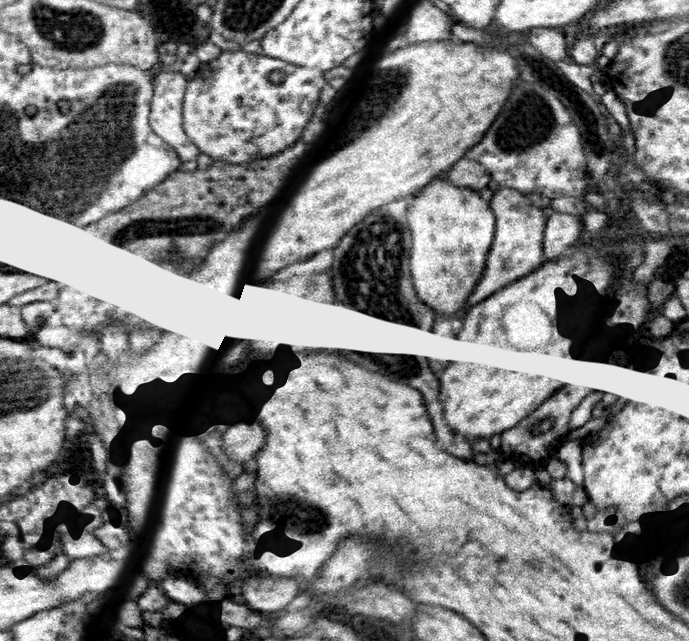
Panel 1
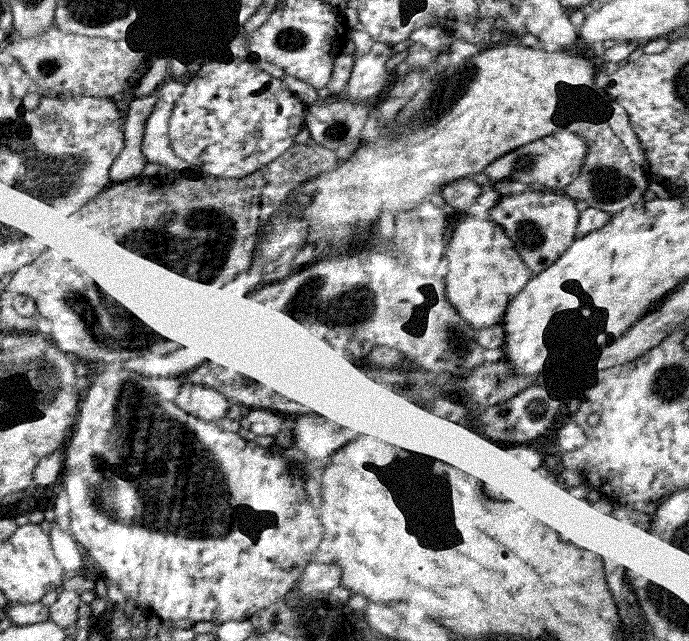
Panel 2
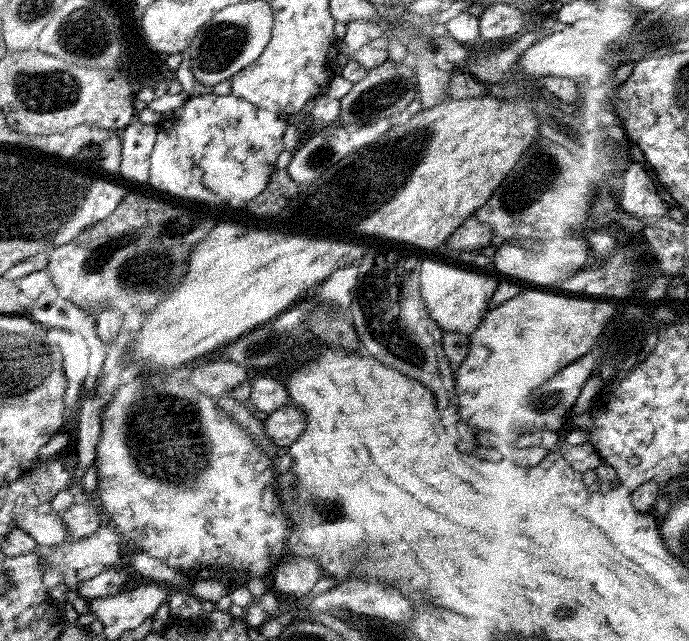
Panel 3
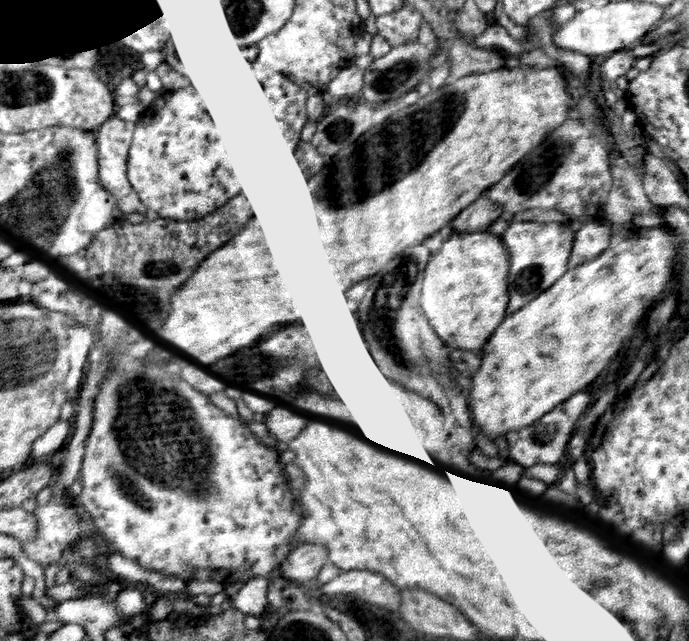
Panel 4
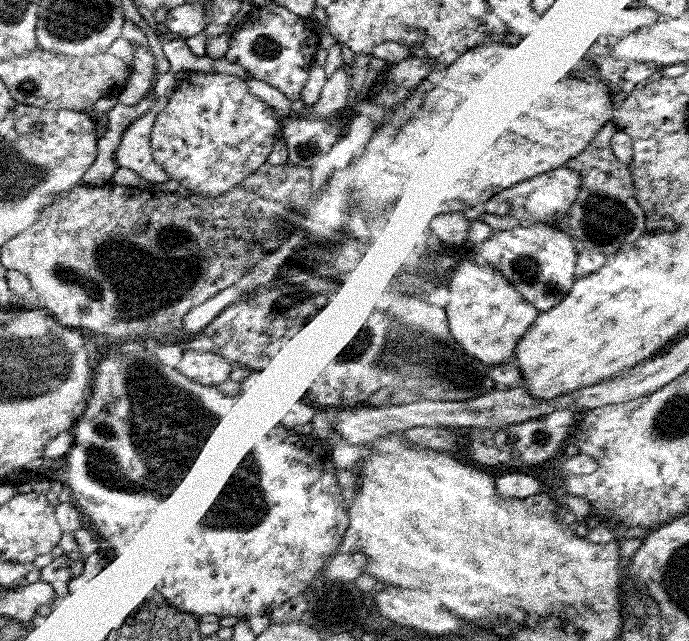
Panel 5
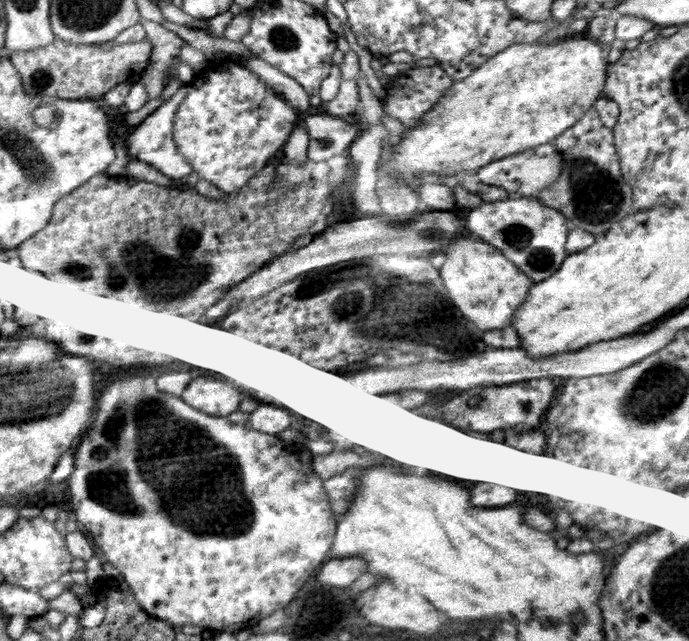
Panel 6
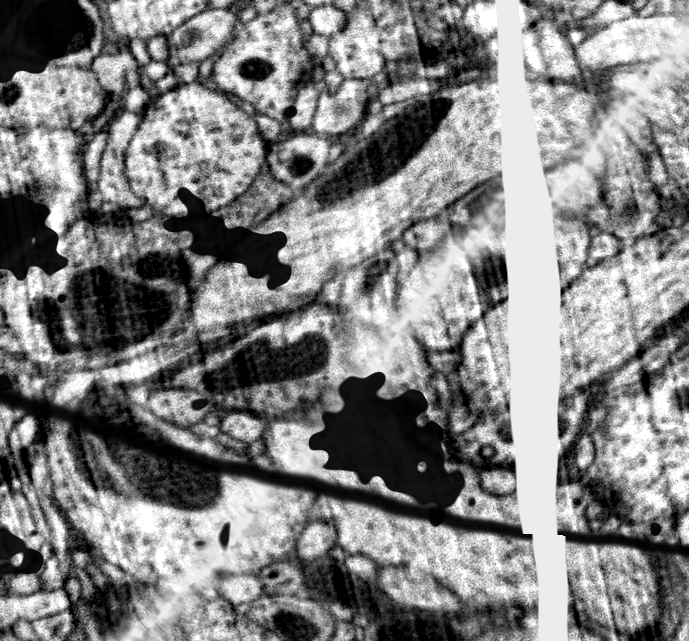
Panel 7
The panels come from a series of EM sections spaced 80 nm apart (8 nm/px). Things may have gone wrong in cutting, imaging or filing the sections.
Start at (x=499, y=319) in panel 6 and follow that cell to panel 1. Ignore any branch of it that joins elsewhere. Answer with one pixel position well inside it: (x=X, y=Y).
(x=453, y=229)

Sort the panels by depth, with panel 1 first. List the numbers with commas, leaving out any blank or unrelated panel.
1, 3, 4, 7, 2, 5, 6

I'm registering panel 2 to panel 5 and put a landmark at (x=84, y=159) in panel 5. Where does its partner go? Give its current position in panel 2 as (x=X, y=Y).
(x=107, y=153)

